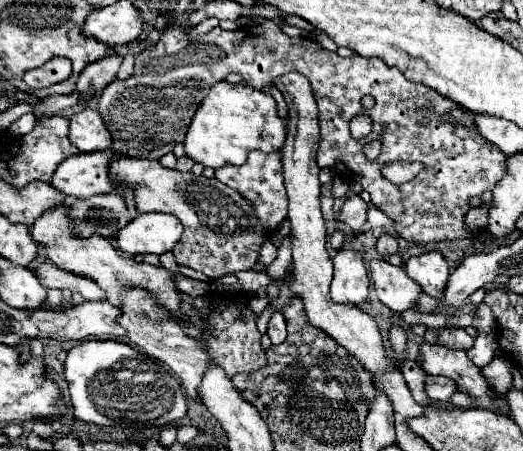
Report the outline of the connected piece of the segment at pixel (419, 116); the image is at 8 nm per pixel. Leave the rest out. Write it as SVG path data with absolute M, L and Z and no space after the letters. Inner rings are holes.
M181 21L167 23L167 31L163 33L157 47L151 47L141 55L135 57L135 73L119 81L115 79L109 83L101 97L99 97L99 113L113 137L113 149L133 157L133 159L159 159L165 153L171 153L177 143L183 143L185 133L189 129L189 123L199 109L201 101L207 97L211 87L225 79L227 73L235 71L243 77L243 83L249 87L269 87L275 77L297 71L305 75L313 87L313 95L319 107L319 127L321 127L321 141L317 151L317 165L329 167L337 171L341 177L349 179L349 183L359 181L363 189L371 195L371 201L375 207L379 207L385 215L389 215L395 221L395 231L399 237L403 237L409 243L431 243L431 241L445 241L445 239L465 239L469 237L469 229L465 223L465 213L469 211L469 197L481 195L483 191L491 191L495 183L503 177L505 171L505 155L501 151L495 151L487 139L475 131L475 123L471 123L471 117L463 107L459 107L453 101L443 99L437 91L413 83L405 79L405 75L385 65L381 59L373 57L339 57L333 51L323 49L317 41L305 39L305 37L289 37L285 35L273 21L265 21L263 25L253 25L247 31L225 31L221 27L211 29L205 35L191 37L187 27L183 27ZM371 95L375 99L375 105L371 109L365 109L361 105L361 97ZM367 113L373 121L373 131L365 139L353 139L349 133L349 121L355 115ZM379 139L381 141L381 155L371 163L365 153L363 145ZM387 161L419 161L423 163L423 171L419 175L403 185L393 185L381 175L381 167Z

